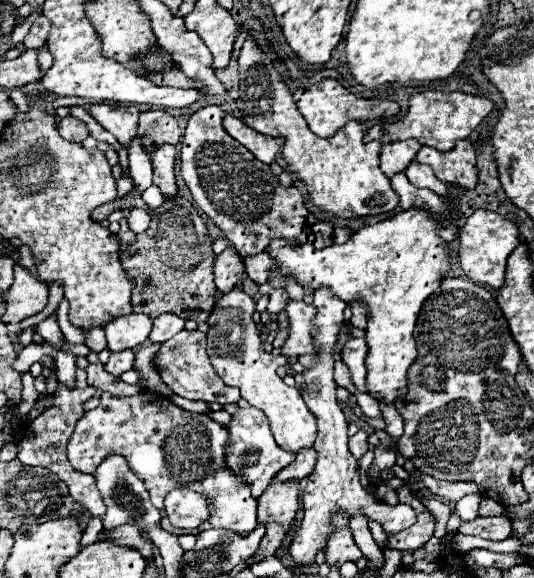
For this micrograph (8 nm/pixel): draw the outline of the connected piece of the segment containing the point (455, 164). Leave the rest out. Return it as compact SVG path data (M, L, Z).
M468 139L458 141L456 147L448 153L436 151L434 147L420 147L416 161L430 165L434 175L446 185L456 183L464 189L472 189L472 185L476 185L476 149Z

